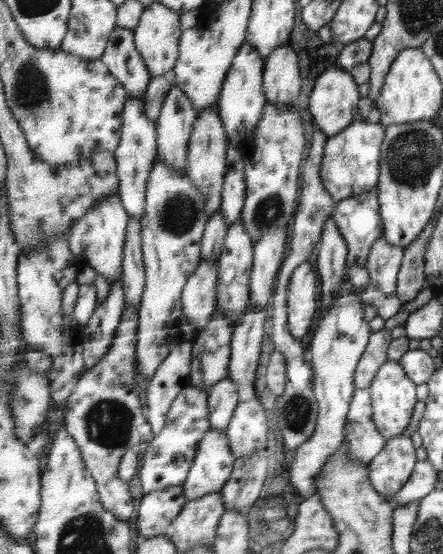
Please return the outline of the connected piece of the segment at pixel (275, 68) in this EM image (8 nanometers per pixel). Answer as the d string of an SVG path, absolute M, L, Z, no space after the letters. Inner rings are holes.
M289 43L276 48L265 60L262 87L269 104L288 106L297 102L301 76L297 66L297 54Z

